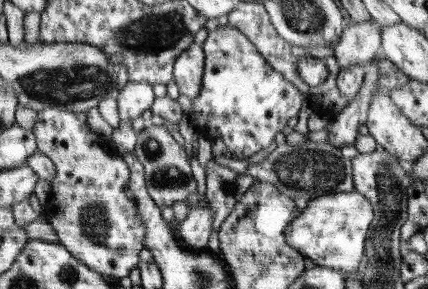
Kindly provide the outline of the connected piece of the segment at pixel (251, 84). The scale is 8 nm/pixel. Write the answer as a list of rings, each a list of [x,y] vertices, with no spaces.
[[[228,25],[209,30],[202,45],[205,53],[203,87],[200,95],[193,100],[193,127],[199,136],[209,137],[212,141],[221,139],[232,155],[248,159],[270,146],[277,133],[281,133],[287,127],[287,119],[298,115],[303,105],[301,91],[285,79],[279,70],[273,71],[272,65],[267,65],[268,60],[240,29]]]

